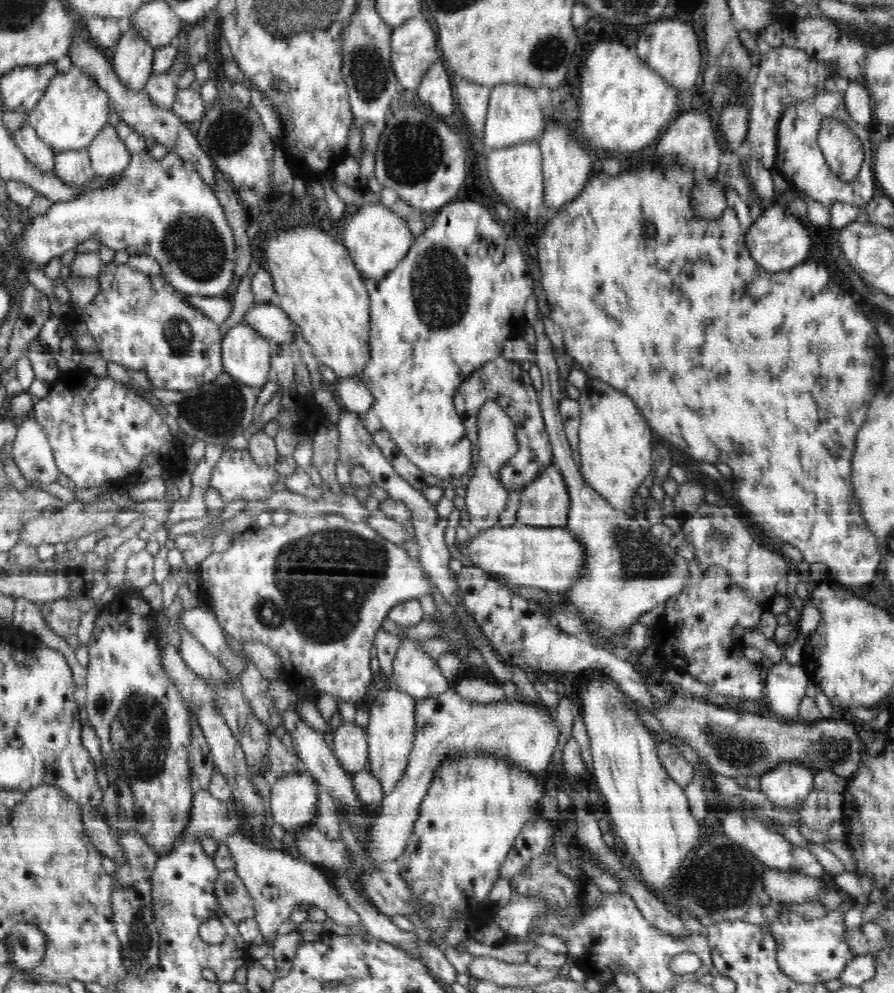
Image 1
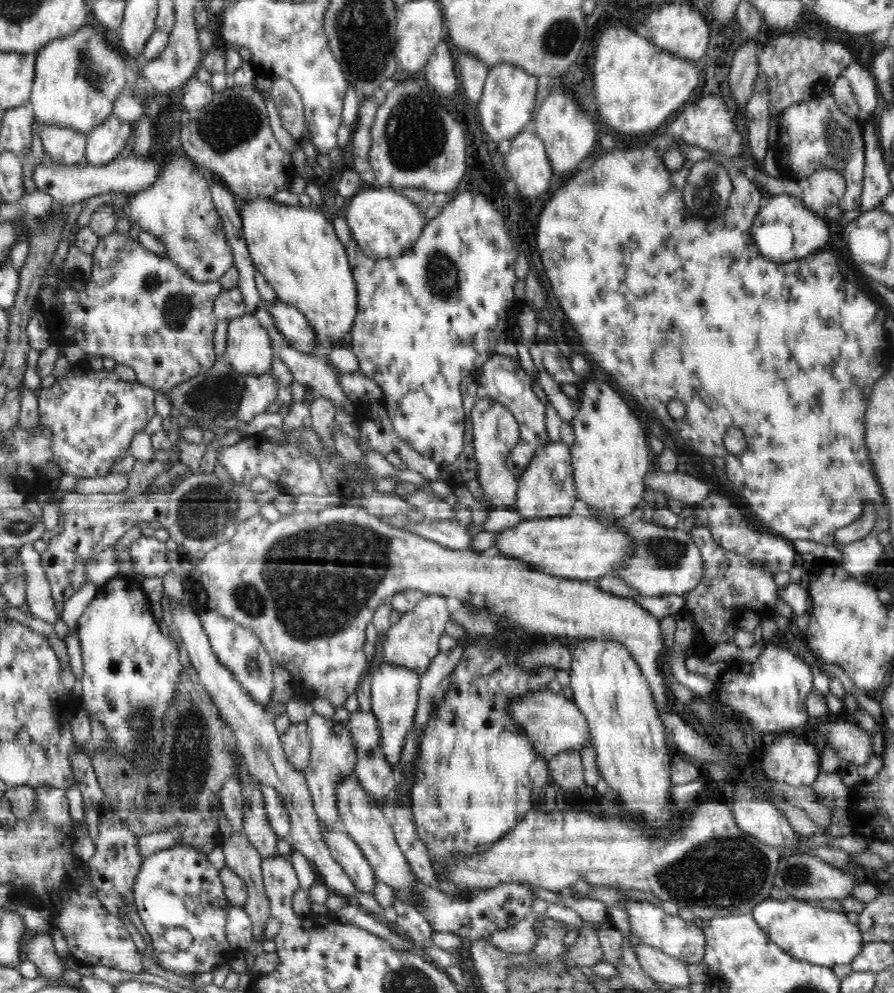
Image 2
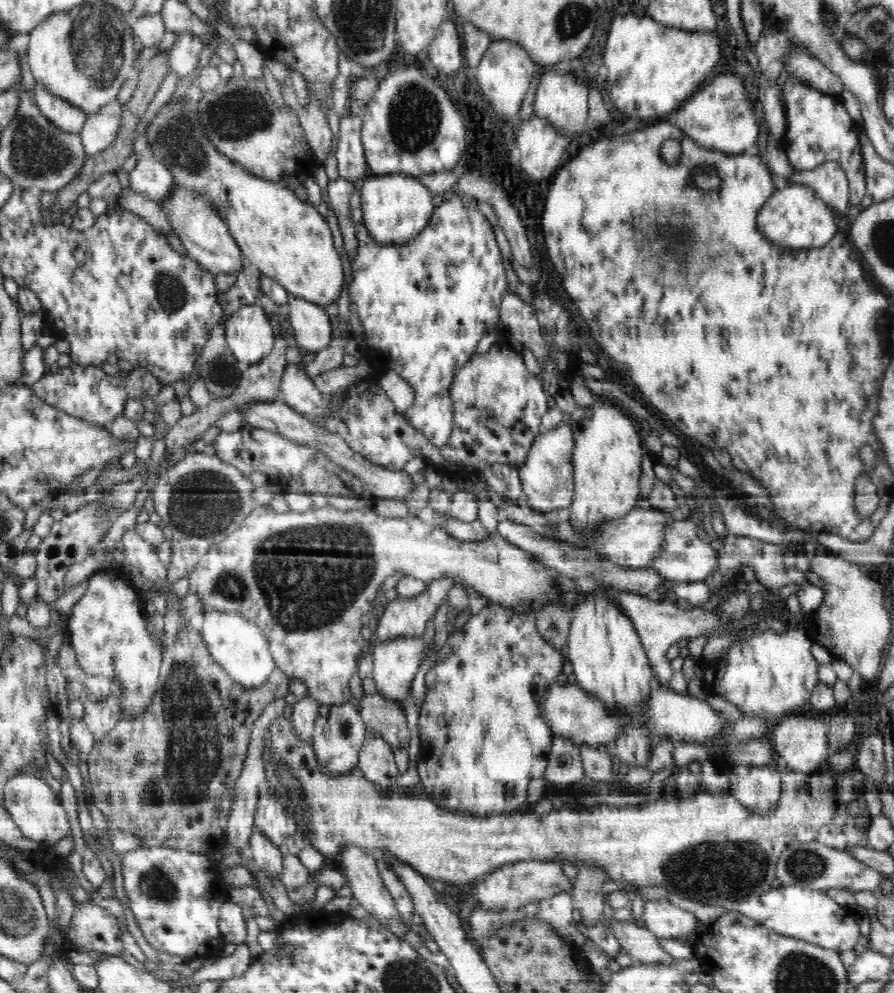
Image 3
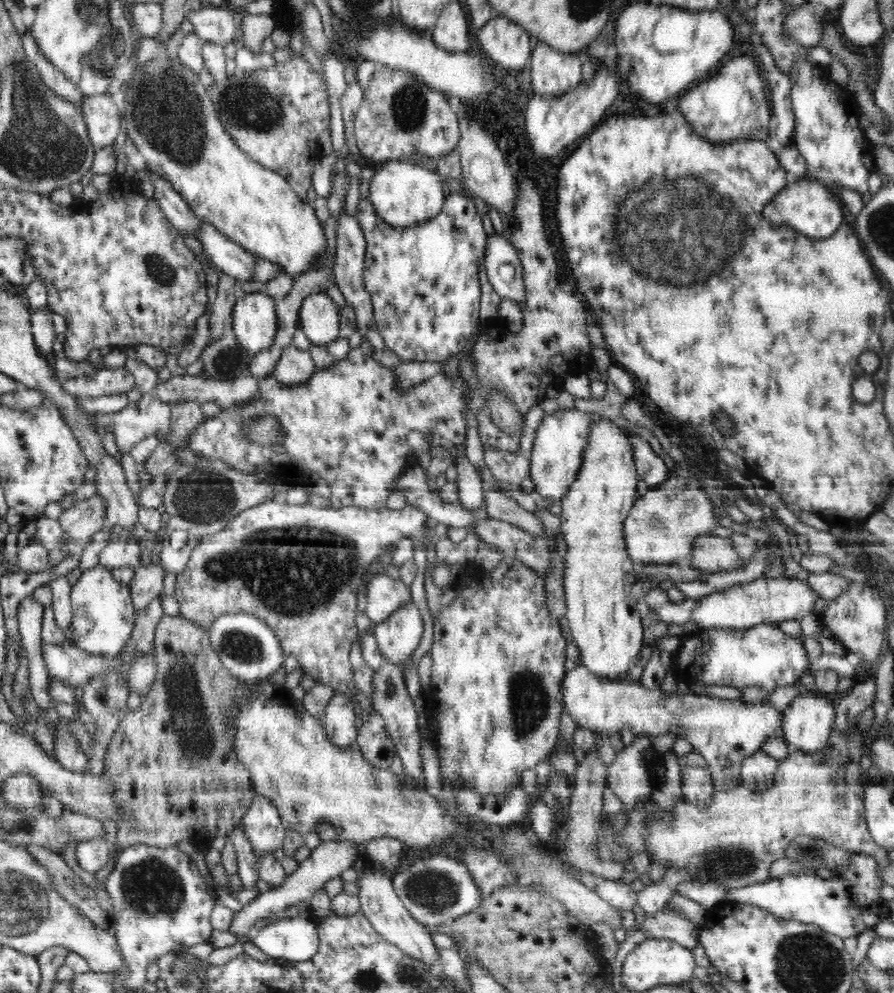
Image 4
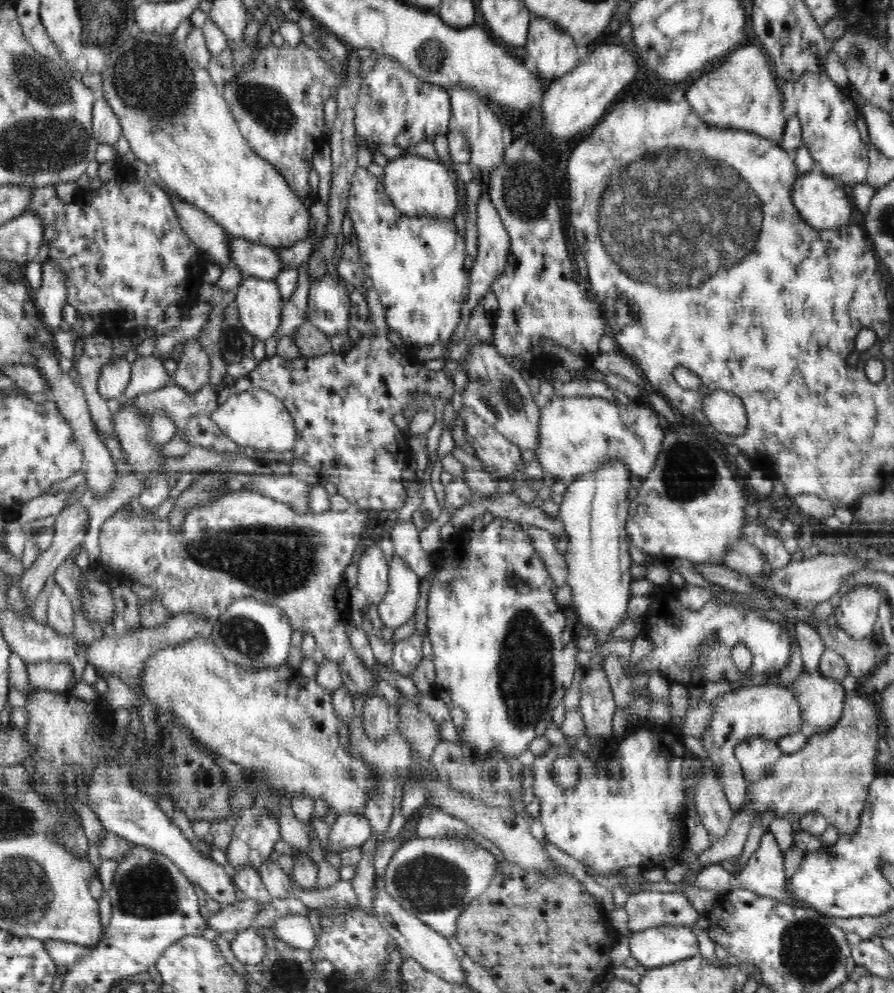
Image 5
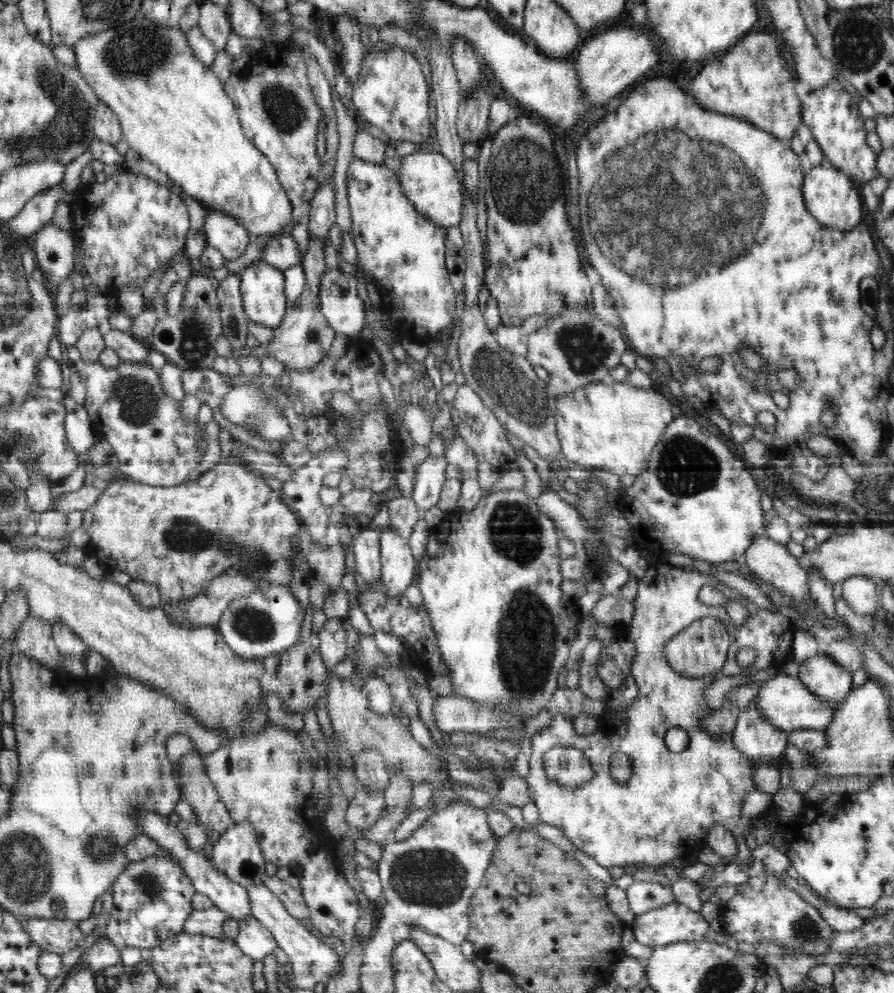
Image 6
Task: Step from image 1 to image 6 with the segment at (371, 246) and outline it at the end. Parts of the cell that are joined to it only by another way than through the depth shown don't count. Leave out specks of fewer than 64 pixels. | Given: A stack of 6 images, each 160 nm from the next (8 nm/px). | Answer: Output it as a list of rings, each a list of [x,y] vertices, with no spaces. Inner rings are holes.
[[[415,151],[403,157],[398,179],[410,203],[416,207],[424,217],[442,227],[453,226],[460,223],[463,212],[464,195],[462,195],[462,181],[454,171],[454,165],[440,153]]]

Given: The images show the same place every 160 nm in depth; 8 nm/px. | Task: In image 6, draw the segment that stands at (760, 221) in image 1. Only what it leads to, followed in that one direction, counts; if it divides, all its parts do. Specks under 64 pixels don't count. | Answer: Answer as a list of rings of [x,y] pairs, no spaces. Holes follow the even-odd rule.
[[[832,164],[807,168],[802,184],[802,194],[808,211],[824,226],[846,230],[856,226],[859,220],[862,220],[862,195],[858,194],[850,177]]]

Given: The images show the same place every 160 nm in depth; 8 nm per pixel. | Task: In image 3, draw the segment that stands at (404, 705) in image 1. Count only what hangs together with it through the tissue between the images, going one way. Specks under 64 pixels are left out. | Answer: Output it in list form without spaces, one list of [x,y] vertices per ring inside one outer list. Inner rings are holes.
[[[420,635],[394,637],[369,648],[373,653],[372,677],[378,692],[403,705],[411,692],[418,666],[425,658],[424,639]]]

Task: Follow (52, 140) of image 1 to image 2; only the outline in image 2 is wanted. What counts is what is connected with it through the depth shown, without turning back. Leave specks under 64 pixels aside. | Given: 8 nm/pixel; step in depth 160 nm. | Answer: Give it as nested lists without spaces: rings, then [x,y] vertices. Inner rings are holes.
[[[85,22],[78,30],[55,38],[37,50],[36,74],[30,104],[41,127],[50,123],[84,133],[112,115],[114,101],[125,89],[126,55],[112,46],[96,22]]]

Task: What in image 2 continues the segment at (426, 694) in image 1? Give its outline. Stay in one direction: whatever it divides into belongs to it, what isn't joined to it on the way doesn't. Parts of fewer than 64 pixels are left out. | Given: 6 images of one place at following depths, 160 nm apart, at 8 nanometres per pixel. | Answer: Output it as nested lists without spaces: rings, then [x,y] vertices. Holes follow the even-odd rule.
[[[438,594],[424,595],[412,611],[405,612],[398,622],[390,625],[386,634],[381,637],[384,662],[414,669],[420,677],[422,676],[439,650],[438,640],[450,618],[446,598],[447,596]]]

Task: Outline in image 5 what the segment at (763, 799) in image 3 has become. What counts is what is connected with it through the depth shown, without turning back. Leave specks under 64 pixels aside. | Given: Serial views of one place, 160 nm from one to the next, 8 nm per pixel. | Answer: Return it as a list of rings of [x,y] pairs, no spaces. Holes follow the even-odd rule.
[[[766,737],[743,740],[733,748],[733,755],[740,763],[743,777],[749,782],[758,782],[771,771],[771,766],[783,755],[778,743]]]

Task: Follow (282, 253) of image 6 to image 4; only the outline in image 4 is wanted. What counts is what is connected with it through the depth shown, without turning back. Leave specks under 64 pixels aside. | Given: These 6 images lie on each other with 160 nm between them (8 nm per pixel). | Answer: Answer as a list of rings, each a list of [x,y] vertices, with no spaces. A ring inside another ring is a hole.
[[[200,222],[200,228],[194,235],[202,243],[205,256],[226,275],[233,276],[238,281],[252,279],[259,259],[254,253],[206,222]]]

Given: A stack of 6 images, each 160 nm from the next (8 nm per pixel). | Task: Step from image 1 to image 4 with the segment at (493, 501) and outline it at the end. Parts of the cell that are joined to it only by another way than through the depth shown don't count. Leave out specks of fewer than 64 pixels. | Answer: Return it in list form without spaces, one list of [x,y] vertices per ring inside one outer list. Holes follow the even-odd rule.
[[[484,448],[485,465],[500,483],[520,486],[528,478],[531,462],[519,452]]]

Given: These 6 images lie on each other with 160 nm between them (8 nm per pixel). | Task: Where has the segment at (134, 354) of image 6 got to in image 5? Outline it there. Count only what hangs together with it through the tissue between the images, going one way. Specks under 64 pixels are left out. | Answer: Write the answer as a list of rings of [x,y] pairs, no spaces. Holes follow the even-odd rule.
[[[138,355],[132,364],[127,389],[116,399],[107,402],[108,409],[114,414],[120,406],[128,405],[128,402],[134,400],[139,394],[170,385],[167,384],[169,376],[164,369],[163,361],[154,357],[154,355]]]

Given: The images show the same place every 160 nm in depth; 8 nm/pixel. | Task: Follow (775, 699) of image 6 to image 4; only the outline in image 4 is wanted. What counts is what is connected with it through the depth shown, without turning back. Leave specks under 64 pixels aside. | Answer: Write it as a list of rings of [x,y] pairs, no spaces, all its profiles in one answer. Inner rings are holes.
[[[582,662],[569,667],[564,680],[562,681],[564,696],[564,708],[568,715],[576,721],[577,726],[588,727],[594,734],[602,734],[607,737],[612,732],[618,732],[628,728],[634,734],[658,736],[673,732],[676,738],[686,738],[693,748],[707,761],[709,773],[713,777],[712,784],[717,790],[730,790],[739,787],[742,783],[740,778],[742,761],[751,754],[754,754],[760,746],[776,732],[781,733],[782,714],[770,705],[767,699],[756,704],[743,702],[739,699],[719,699],[708,695],[696,695],[691,691],[687,694],[664,694],[660,689],[646,690],[640,682],[610,681],[598,677]]]

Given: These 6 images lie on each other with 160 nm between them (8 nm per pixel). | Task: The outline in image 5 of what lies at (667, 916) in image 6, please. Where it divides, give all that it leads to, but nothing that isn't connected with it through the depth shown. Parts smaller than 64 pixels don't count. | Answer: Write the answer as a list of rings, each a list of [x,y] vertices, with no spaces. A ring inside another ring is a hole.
[[[660,926],[629,936],[631,956],[646,970],[674,964],[700,953],[698,938],[686,926]]]

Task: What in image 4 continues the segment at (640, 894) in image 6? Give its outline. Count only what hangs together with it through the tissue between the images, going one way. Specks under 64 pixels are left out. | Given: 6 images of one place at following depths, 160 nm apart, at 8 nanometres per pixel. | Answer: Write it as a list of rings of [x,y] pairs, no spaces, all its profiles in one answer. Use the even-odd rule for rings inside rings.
[[[662,908],[656,914],[644,914],[642,930],[640,932],[648,934],[654,939],[668,939],[693,950],[699,942],[699,927],[695,926],[685,916],[679,916],[671,912],[669,908]]]

